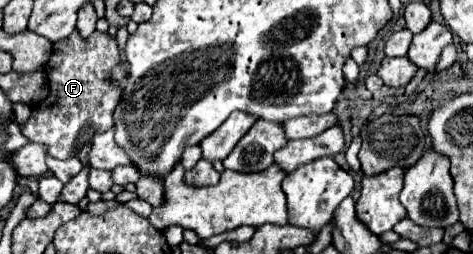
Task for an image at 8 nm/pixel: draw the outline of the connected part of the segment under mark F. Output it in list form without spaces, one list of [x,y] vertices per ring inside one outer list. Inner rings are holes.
[[[75,30],[69,38],[53,44],[53,54],[45,64],[49,78],[49,96],[31,110],[31,118],[21,126],[23,136],[29,142],[39,142],[47,148],[49,156],[67,160],[75,152],[75,140],[79,130],[93,124],[97,132],[113,128],[113,110],[121,100],[121,88],[111,84],[109,72],[119,64],[117,40],[109,34],[95,30],[87,40]]]

